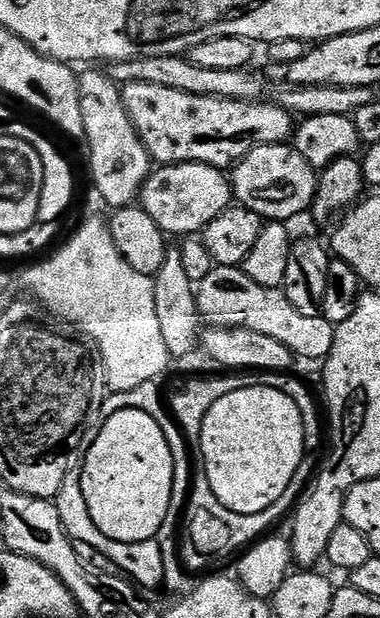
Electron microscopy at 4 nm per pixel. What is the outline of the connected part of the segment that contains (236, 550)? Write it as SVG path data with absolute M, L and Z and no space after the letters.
M307 454L302 457L300 466L296 470L296 474L294 475L294 477L292 478L292 482L290 483L289 490L287 490L286 493L284 493L284 495L281 496L281 498L279 498L279 500L277 500L276 503L273 504L273 506L271 508L269 508L268 510L264 510L260 514L236 514L232 510L228 510L228 506L224 506L224 502L220 502L220 498L216 498L216 494L214 493L214 491L212 490L212 486L208 482L208 474L206 473L206 471L198 470L198 473L196 473L194 476L194 485L190 484L189 488L188 488L189 489L189 500L186 503L185 511L184 511L184 519L186 518L186 529L184 529L182 532L182 550L180 549L181 563L183 565L185 565L185 567L187 569L188 569L188 567L190 567L191 570L194 572L202 572L203 571L202 573L205 573L207 570L210 570L210 569L205 570L205 568L210 568L213 566L213 564L222 564L225 562L226 559L229 558L229 556L235 555L234 557L237 557L239 555L239 553L241 553L243 550L249 548L251 544L263 539L263 537L265 537L267 535L267 533L269 533L271 531L271 529L273 529L270 527L272 527L273 524L276 523L277 520L280 519L281 516L285 514L286 511L288 511L287 513L289 513L291 511L291 509L293 509L295 507L295 505L297 505L299 503L300 497L303 495L303 493L305 493L308 485L311 483L312 477L315 475L315 472L316 472L316 463L314 464L314 460L313 460L312 456L313 455Z

